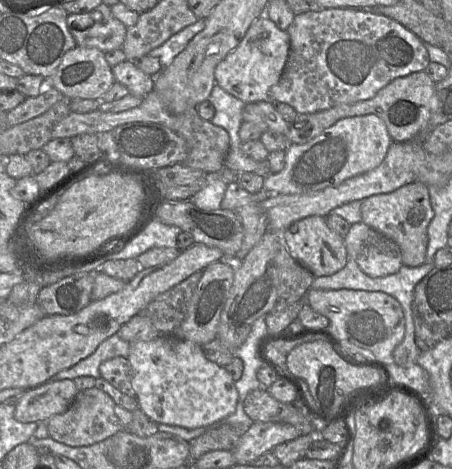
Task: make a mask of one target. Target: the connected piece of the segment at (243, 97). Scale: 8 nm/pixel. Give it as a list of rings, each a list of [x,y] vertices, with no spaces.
[[[261,15],[252,22],[239,45],[216,66],[216,84],[245,104],[270,100],[269,90],[278,82],[283,72],[289,54],[289,47],[290,38],[288,33],[279,29],[266,15]]]

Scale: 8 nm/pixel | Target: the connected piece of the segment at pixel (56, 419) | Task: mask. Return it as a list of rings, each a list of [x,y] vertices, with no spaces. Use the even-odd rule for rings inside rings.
[[[93,387],[79,391],[69,408],[47,419],[49,437],[71,447],[90,446],[124,429],[114,413],[116,404],[105,392]]]

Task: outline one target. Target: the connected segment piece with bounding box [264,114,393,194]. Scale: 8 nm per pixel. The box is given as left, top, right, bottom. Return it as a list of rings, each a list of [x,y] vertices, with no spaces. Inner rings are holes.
[[[375,114],[342,118],[304,144],[290,143],[284,168],[265,177],[264,191],[268,194],[301,194],[337,186],[376,168],[392,142],[385,123]]]

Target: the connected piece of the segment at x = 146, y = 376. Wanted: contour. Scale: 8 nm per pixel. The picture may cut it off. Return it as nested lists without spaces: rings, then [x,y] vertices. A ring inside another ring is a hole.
[[[160,334],[150,341],[130,343],[127,359],[133,370],[132,386],[138,406],[156,423],[195,429],[222,422],[236,410],[239,395],[235,381],[224,367],[205,357],[202,345]]]

